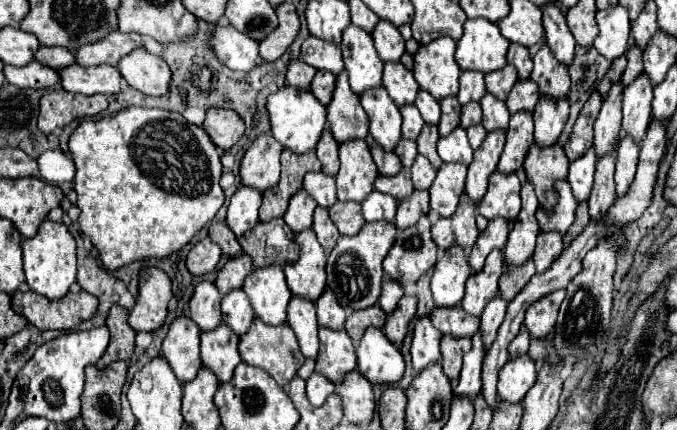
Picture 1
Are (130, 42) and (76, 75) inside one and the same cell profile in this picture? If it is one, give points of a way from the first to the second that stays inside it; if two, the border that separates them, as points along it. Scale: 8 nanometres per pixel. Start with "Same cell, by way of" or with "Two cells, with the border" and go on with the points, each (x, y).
Two cells, with the border (77, 64), (79, 64), (79, 66), (84, 67), (99, 67), (100, 65), (117, 67)

